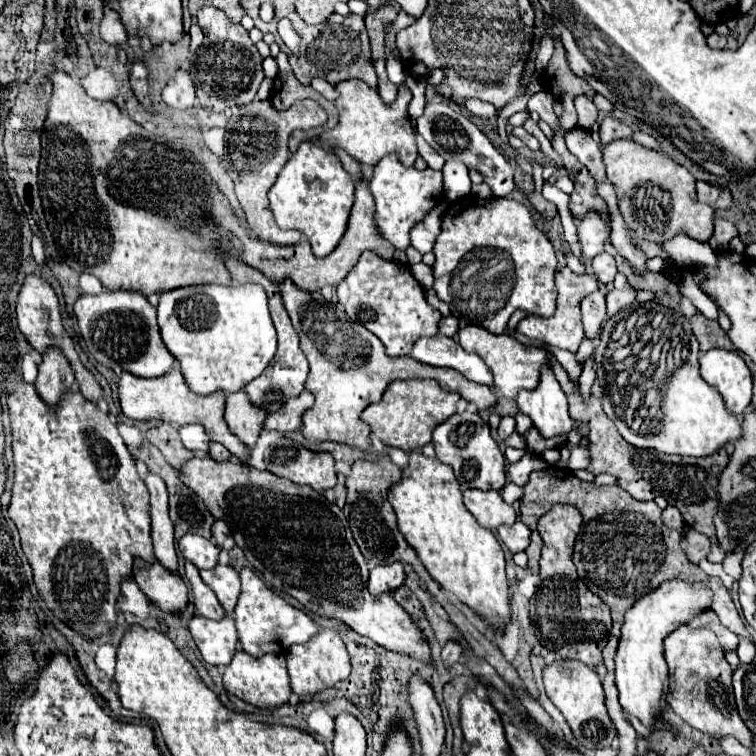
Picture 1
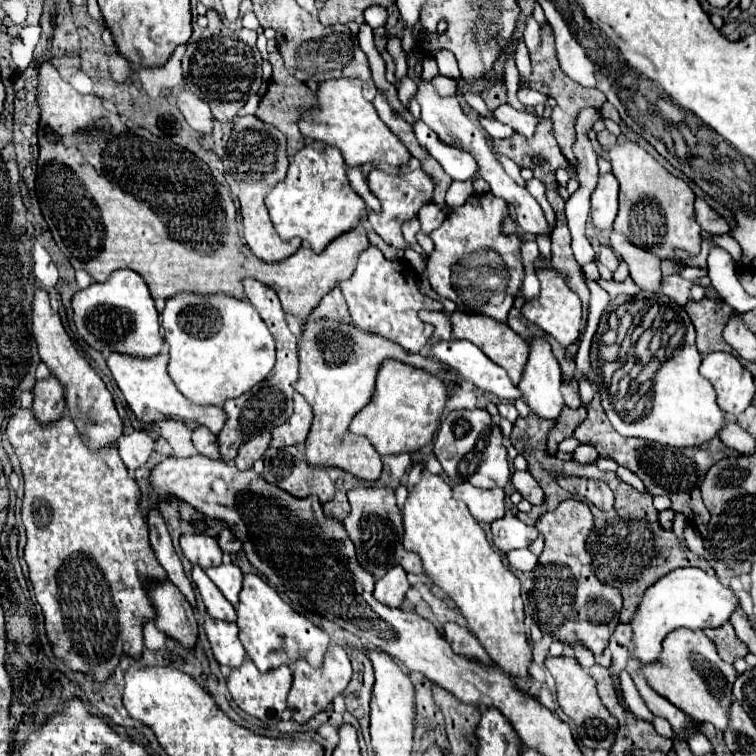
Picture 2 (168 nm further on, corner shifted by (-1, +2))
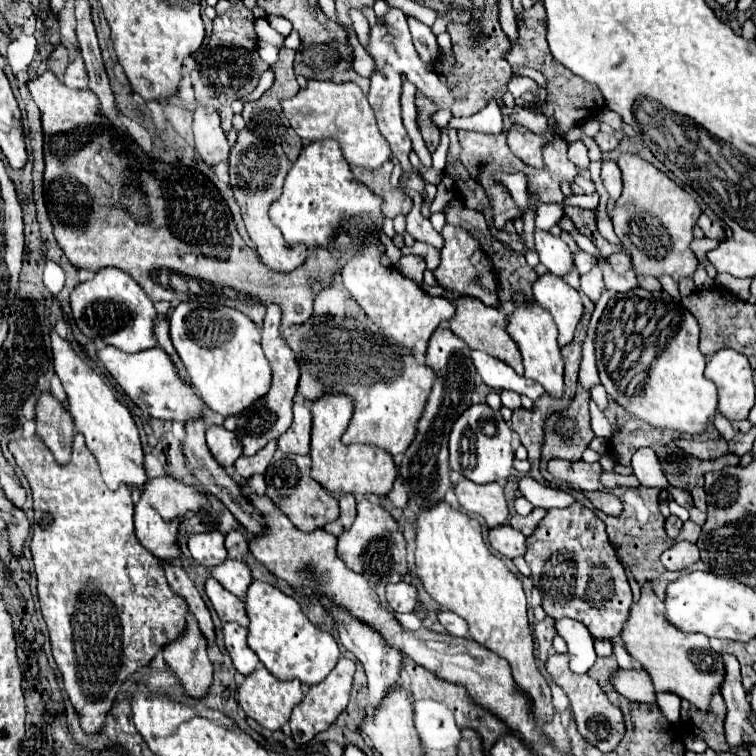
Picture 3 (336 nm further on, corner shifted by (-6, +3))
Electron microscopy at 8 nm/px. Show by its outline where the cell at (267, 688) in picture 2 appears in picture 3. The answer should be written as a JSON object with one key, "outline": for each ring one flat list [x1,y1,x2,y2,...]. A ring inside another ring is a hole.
{"outline":[[258,664,258,668,250,676,244,676,244,682,238,686,238,704,242,706,246,716,268,730,282,728,284,722,288,722,292,708,302,700,302,696,304,692,300,680,278,680,262,664]]}

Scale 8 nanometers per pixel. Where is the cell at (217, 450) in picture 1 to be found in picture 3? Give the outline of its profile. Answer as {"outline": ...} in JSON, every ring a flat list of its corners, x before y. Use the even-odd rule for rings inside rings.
{"outline":[[268,304,266,316,264,316,264,326,262,326,262,350,266,352,266,358,270,360,270,366,272,366,272,372,274,372,272,386,270,386,268,394,264,396,264,404,266,404,268,412,240,412,240,414,232,414,224,420,224,428,234,432,236,438,242,440,246,456,256,454,270,440,284,434,292,424,292,398,294,398,296,388,298,388,300,366,298,366,298,360,296,360,292,348,288,346,284,334,280,332,280,322,282,322,280,306,278,304]]}

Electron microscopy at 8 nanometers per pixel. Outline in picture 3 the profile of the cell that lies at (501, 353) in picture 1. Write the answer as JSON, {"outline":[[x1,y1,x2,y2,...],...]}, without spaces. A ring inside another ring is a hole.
{"outline":[[460,296,456,300,456,314,450,318,450,330,458,338,462,338,470,348,488,352,490,356,506,362,508,366,512,366,516,370,518,376,524,374,520,350,518,350,516,342,510,338,510,334,506,332,506,314,500,312,498,308,490,308,490,306,482,304,480,300,474,300,474,298,468,298,468,296,464,296,464,298]]}

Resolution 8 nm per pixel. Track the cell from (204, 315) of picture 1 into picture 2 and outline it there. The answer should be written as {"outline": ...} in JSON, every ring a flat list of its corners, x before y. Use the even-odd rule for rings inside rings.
{"outline":[[181,293,167,301,161,313,161,327,165,329,165,341,169,345,171,361,169,375,177,389,197,405,217,405,223,407,225,401,245,395,253,385,263,381,275,365,275,341,259,317,257,309,243,299,227,295,195,295]]}

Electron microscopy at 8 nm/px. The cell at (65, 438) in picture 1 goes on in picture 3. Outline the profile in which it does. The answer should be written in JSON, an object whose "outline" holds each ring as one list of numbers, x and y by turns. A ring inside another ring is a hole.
{"outline":[[80,432,74,434,72,458,68,464,56,462,46,444,36,434,30,438,12,440,8,448,28,478,34,494,30,550,38,576,40,610,48,626,52,654,58,670,62,672,66,694,80,714,80,724,86,734,92,734,102,726,126,676,150,664,150,660,162,650,164,644,176,640,176,636,182,634,186,622,186,602,166,582,160,560,136,538,132,520,134,502,130,488,118,486,118,490,110,490,104,484,98,462,86,448,84,436]]}

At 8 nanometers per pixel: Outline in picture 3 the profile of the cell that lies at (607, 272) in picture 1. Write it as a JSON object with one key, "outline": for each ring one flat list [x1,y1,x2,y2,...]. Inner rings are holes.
{"outline":[[614,252,614,254,608,258,608,264,610,264,612,270,618,272,618,274,630,270,630,266,632,266,632,264,630,264,630,258,628,258,624,252]]}

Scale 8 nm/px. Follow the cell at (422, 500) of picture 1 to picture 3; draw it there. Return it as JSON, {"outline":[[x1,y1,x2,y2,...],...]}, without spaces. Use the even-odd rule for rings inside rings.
{"outline":[[440,500,418,514,414,554,418,578,422,580,426,592,444,608,456,612,468,622,472,640,508,660,518,688,532,700,534,716,544,722,550,720,554,714,552,696,534,662,534,638,528,626,522,582,498,556,488,550,482,538,480,522]]}

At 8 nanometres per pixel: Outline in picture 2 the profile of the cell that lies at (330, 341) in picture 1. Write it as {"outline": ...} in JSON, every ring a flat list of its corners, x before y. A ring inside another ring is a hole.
{"outline":[[309,321,305,323,303,329,303,339,299,345,299,381,295,383,297,393,301,393,305,397,305,401,311,405,313,409,313,425,309,431,309,437,305,441,305,463,313,465,313,467,339,467,347,473,351,473,353,477,361,479,361,481,377,481,381,477,381,455,375,451,375,447,369,443,369,439,361,437,361,435,353,435,349,433,349,423,351,419,359,413,361,407,365,407,373,395,373,385,375,385,375,377,379,371,379,365,383,359,393,357,399,359,403,363,409,363,413,367,425,369,429,373,443,373,443,363,425,355,411,355,405,353,401,349,401,345,385,339,385,337,377,337,377,335,369,335,361,329,357,329,351,323,343,323,343,321]]}

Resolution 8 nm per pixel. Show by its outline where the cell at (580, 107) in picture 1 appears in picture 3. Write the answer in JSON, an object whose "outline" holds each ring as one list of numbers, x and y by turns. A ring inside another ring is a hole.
{"outline":[[582,140,570,144,570,148,568,148,568,156,570,156,570,160,572,160,580,170,588,170,588,166,590,166,590,158,588,158,588,148,584,146]]}

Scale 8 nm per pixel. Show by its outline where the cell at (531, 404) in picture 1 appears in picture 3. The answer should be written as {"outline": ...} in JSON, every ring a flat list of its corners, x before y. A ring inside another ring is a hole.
{"outline":[[514,294,514,304,516,310,514,314,508,318,508,334,512,336,512,340,516,340,522,358,524,358,524,376,538,382,540,386,544,386,546,394,554,400,560,400,564,394,564,364,562,364,562,356,560,356,560,346,556,342,556,324,552,320,552,316,538,308,536,302,532,306,526,306,526,296,524,294]]}

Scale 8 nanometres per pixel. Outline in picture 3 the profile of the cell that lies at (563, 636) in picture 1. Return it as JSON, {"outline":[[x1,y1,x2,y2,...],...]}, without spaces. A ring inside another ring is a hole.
{"outline":[[574,502,572,506,562,510,548,510,548,514,536,526,534,534,528,538,528,552,524,558,532,570,534,586,542,594,542,608,550,618,578,620,598,640,602,638,612,640,622,632,622,626,628,618,628,610,632,604,632,592,628,586,626,572,622,564,618,564,616,552,608,542,604,522,590,508,586,508,580,502]]}

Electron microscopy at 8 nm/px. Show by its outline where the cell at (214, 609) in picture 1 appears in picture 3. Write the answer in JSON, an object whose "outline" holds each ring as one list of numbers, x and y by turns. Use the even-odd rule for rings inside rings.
{"outline":[[214,578,206,580,206,594,208,594,216,614,220,616,220,620,236,622,240,626,248,626,248,616,246,616,246,610,244,610,244,602,236,596,230,596,230,592,226,592]]}

